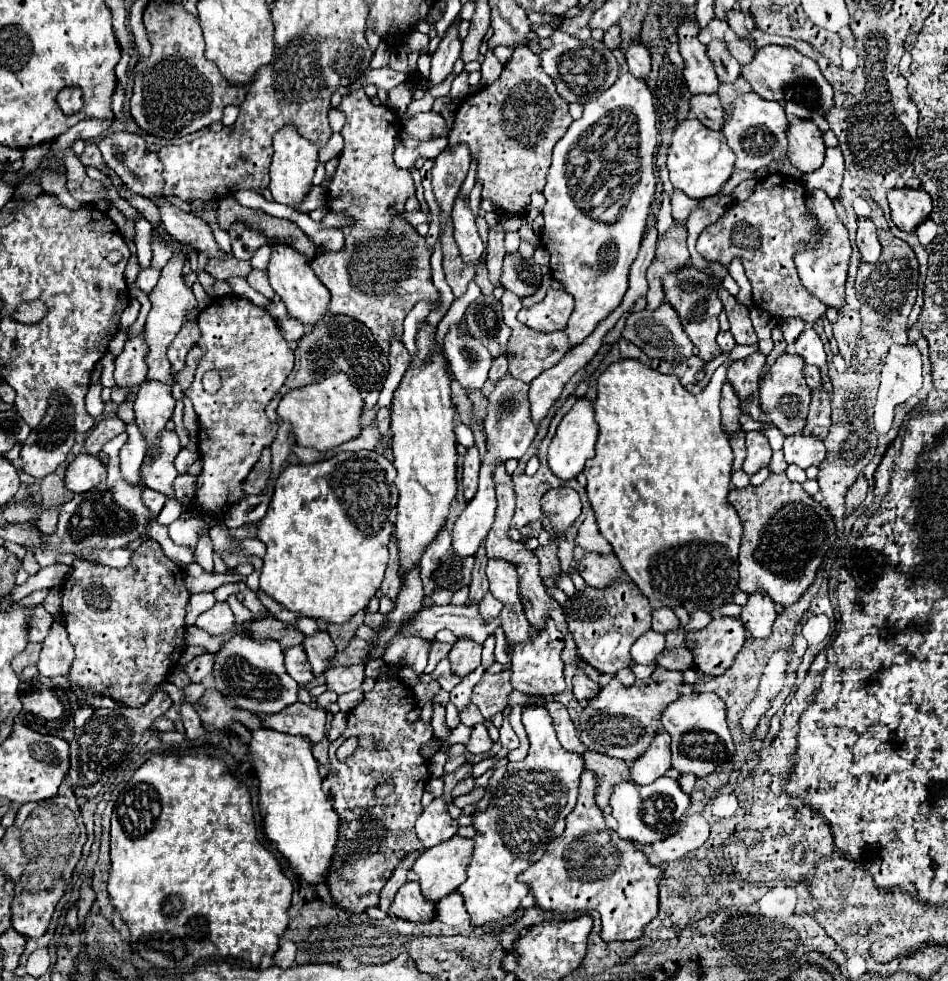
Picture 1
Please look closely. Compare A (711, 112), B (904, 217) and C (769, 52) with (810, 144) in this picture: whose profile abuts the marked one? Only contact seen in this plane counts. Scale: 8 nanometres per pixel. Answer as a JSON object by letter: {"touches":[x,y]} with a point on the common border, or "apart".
{"A":"apart","B":"apart","C":{"touches":[799,119]}}

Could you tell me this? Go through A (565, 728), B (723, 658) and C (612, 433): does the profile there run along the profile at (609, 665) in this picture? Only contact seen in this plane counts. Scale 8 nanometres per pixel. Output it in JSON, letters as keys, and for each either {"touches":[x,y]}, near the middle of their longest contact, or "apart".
{"A":"apart","B":"apart","C":{"touches":[638,588]}}

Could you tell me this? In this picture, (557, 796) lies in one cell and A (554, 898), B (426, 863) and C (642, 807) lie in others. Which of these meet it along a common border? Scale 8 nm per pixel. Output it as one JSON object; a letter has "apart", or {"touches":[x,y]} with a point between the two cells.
{"A":{"touches":[553,839]},"B":{"touches":[467,865]},"C":"apart"}

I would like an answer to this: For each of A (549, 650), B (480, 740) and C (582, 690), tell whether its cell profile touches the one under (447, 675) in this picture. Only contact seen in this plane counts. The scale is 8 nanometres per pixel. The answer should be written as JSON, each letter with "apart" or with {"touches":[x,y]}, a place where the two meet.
{"A":"apart","B":"apart","C":"apart"}

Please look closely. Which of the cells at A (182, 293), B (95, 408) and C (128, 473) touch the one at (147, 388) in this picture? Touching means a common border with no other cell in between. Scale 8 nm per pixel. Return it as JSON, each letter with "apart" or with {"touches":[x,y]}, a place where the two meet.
{"A":{"touches":[159,381]},"B":"apart","C":{"touches":[143,434]}}

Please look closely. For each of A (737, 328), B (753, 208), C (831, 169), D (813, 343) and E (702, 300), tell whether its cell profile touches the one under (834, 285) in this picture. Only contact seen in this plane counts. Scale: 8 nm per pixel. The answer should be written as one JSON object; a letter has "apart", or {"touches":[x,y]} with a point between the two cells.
{"A":"apart","B":{"touches":[801,281]},"C":{"touches":[823,190]},"D":"apart","E":"apart"}

